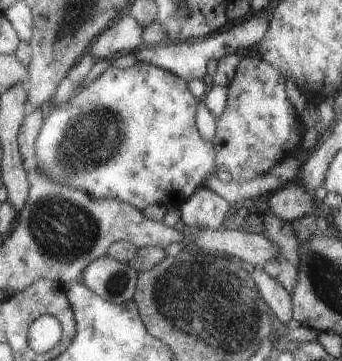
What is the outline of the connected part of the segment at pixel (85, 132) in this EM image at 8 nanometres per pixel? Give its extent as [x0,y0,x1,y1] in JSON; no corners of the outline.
[22,61,220,210]

